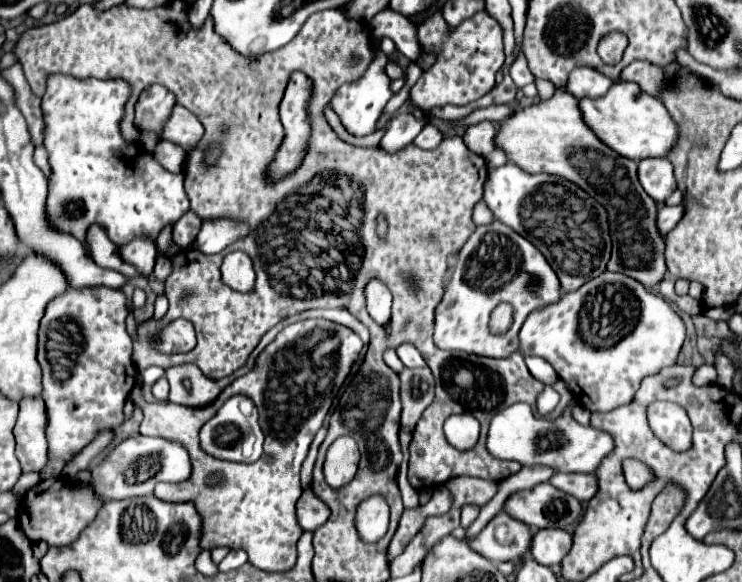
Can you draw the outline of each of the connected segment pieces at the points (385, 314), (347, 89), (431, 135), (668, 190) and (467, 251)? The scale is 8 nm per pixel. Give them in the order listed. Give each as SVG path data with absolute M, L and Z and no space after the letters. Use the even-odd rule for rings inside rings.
M372 279L366 285L366 301L368 313L378 325L386 325L390 321L390 307L392 307L392 293L384 281Z
M374 41L374 47L372 47L372 49L374 49L374 59L372 59L372 63L368 65L364 77L360 77L358 81L352 81L352 83L342 85L342 87L334 93L334 97L332 97L332 101L330 101L330 107L332 107L334 113L340 117L340 121L344 121L348 133L352 133L352 135L356 135L356 137L364 137L364 135L368 135L368 133L374 129L374 125L376 125L380 113L384 111L388 99L392 97L390 79L388 79L388 75L386 75L386 71L384 71L384 69L386 69L386 63L388 63L388 57L386 57L384 51L380 49L378 41Z
M426 125L420 135L414 139L414 145L420 149L436 149L436 145L440 145L442 135L434 125Z
M648 157L638 161L638 181L654 201L664 201L676 191L672 163L664 157Z
M498 221L478 227L460 249L452 279L448 281L444 299L436 309L434 341L440 349L458 349L474 355L506 359L520 351L518 333L526 317L536 309L556 303L560 297L560 281L556 279L554 269L528 239ZM498 303L512 305L514 323L506 333L494 335L488 329L488 323Z

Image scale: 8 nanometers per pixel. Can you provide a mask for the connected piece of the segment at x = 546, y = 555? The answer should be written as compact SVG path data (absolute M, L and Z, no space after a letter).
M538 529L532 535L530 553L542 565L560 563L572 545L572 535L564 529Z

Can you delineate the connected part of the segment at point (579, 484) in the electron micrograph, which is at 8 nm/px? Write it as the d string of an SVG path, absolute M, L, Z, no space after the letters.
M556 473L550 477L550 483L582 503L596 495L596 477L592 473Z

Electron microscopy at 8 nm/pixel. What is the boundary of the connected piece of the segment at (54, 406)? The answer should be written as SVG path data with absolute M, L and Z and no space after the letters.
M104 285L68 289L48 303L38 331L38 361L44 371L42 399L48 411L46 435L50 445L50 461L42 469L42 477L58 477L64 465L98 431L122 425L122 407L138 375L132 363L132 339L126 335L126 317L126 295Z

